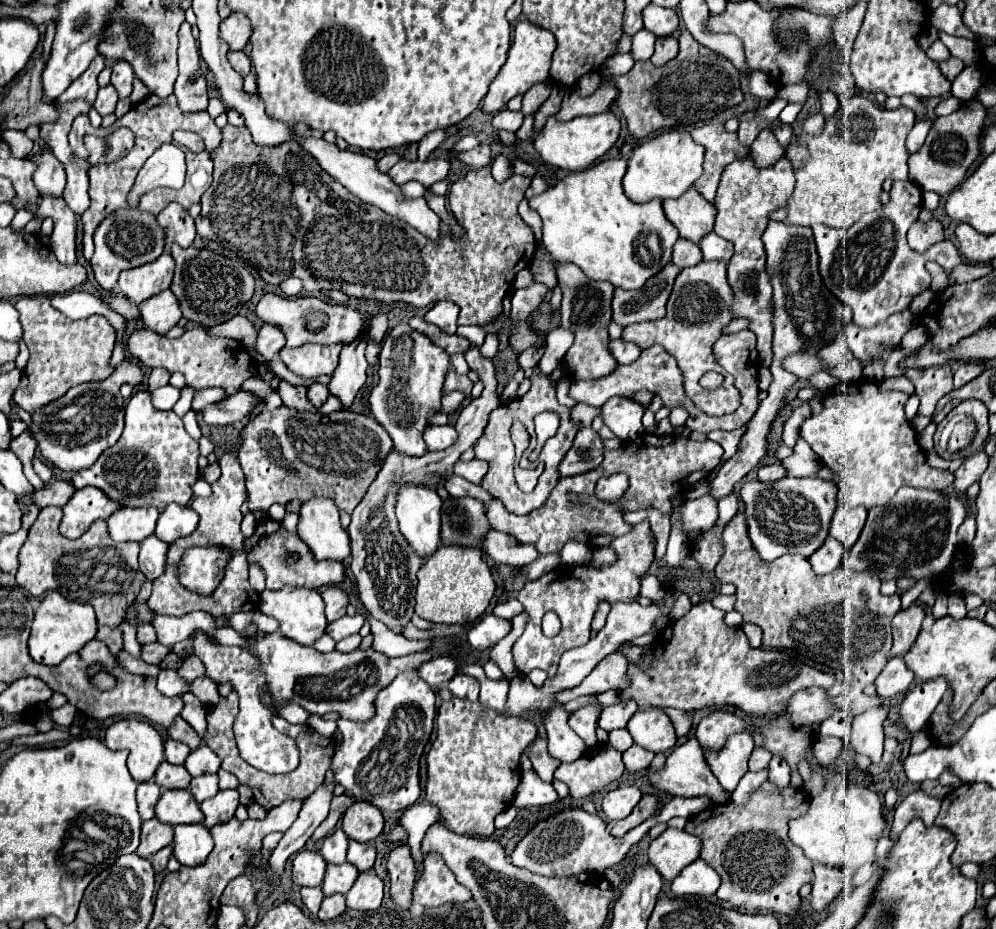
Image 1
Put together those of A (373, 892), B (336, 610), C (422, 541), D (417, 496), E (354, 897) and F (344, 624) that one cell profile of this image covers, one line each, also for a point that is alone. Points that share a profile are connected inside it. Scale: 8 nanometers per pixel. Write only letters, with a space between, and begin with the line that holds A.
A E
B
C D
F

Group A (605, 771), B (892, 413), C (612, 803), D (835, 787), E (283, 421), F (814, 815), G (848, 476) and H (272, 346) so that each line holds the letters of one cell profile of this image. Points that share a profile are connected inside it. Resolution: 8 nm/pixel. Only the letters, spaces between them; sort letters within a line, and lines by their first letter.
A
B G
C
D F
E
H

